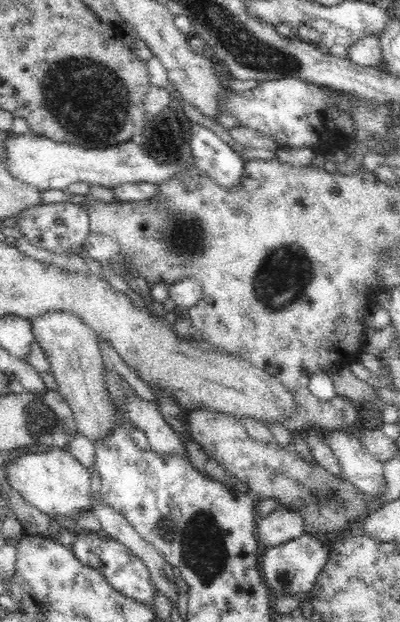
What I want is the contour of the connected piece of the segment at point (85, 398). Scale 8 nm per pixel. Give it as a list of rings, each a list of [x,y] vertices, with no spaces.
[[[63,312],[49,313],[30,320],[30,323],[36,341],[51,364],[51,373],[55,377],[58,389],[73,410],[78,433],[91,442],[99,442],[113,432],[117,425],[121,427],[121,418],[107,390],[107,370],[100,343],[87,325],[79,318]]]

